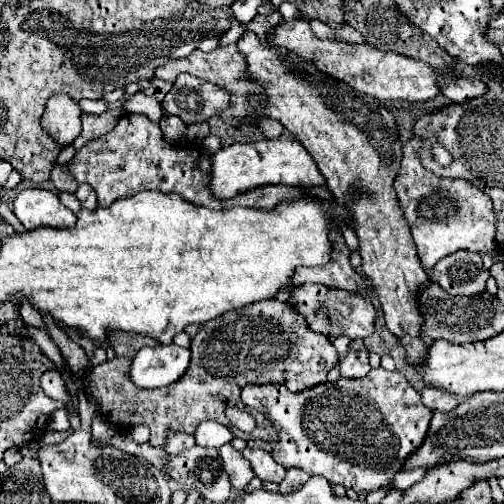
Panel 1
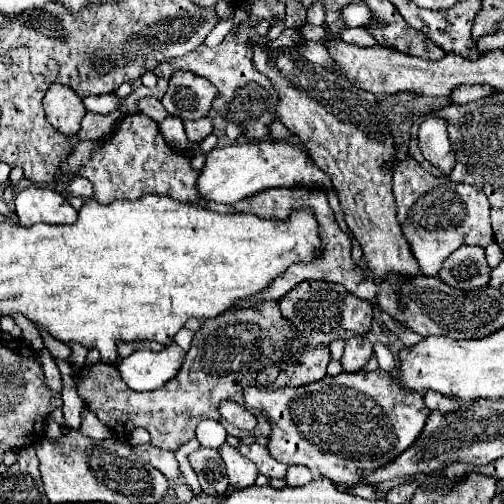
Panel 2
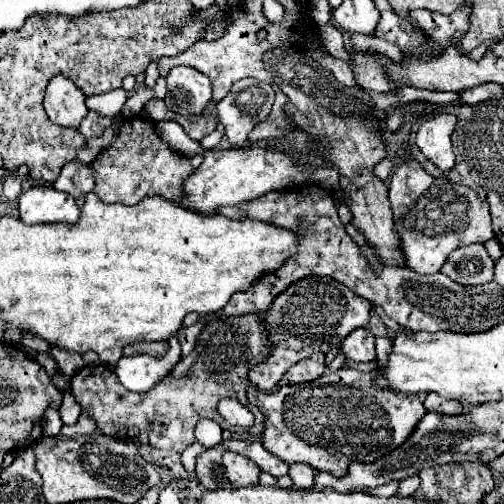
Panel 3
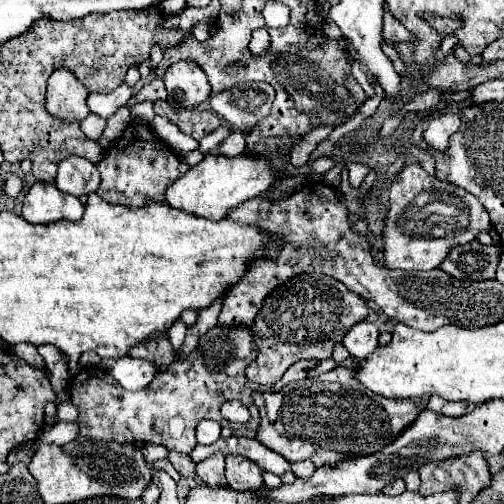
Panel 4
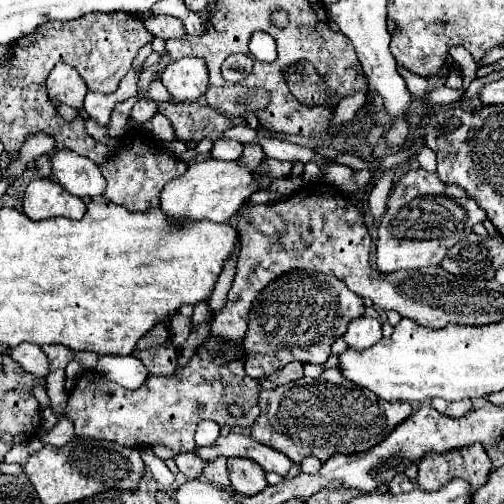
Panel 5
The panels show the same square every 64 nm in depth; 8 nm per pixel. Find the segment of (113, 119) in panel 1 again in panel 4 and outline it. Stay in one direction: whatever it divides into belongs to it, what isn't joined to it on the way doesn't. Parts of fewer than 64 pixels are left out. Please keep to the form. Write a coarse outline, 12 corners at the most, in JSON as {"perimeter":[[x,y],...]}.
{"perimeter":[[90,114],[80,122],[88,138],[98,140],[106,120]]}

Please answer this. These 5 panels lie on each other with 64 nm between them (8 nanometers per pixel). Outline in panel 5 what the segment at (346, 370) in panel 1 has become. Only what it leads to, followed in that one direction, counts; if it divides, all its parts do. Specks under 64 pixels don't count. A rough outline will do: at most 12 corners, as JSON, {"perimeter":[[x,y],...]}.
{"perimeter":[[368,316],[354,318],[344,334],[356,350],[382,338],[380,322]]}

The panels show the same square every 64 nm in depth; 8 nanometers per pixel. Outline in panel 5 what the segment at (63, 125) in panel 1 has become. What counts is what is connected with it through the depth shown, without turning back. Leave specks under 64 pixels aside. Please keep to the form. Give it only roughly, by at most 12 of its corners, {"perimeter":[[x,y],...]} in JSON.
{"perimeter":[[58,62],[46,84],[54,106],[82,110],[88,88],[76,68]]}

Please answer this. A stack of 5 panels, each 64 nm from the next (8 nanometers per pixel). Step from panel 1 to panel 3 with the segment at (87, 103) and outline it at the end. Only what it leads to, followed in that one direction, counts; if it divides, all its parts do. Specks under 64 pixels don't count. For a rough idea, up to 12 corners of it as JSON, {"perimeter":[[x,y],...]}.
{"perimeter":[[124,88],[86,98],[102,116],[116,116],[128,94]]}

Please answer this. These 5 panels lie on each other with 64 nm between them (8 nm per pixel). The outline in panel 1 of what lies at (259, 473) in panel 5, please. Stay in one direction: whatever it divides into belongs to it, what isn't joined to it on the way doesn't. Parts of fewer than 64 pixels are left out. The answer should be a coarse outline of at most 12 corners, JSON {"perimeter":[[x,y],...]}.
{"perimeter":[[232,444],[220,448],[230,484],[242,492],[256,476]]}

